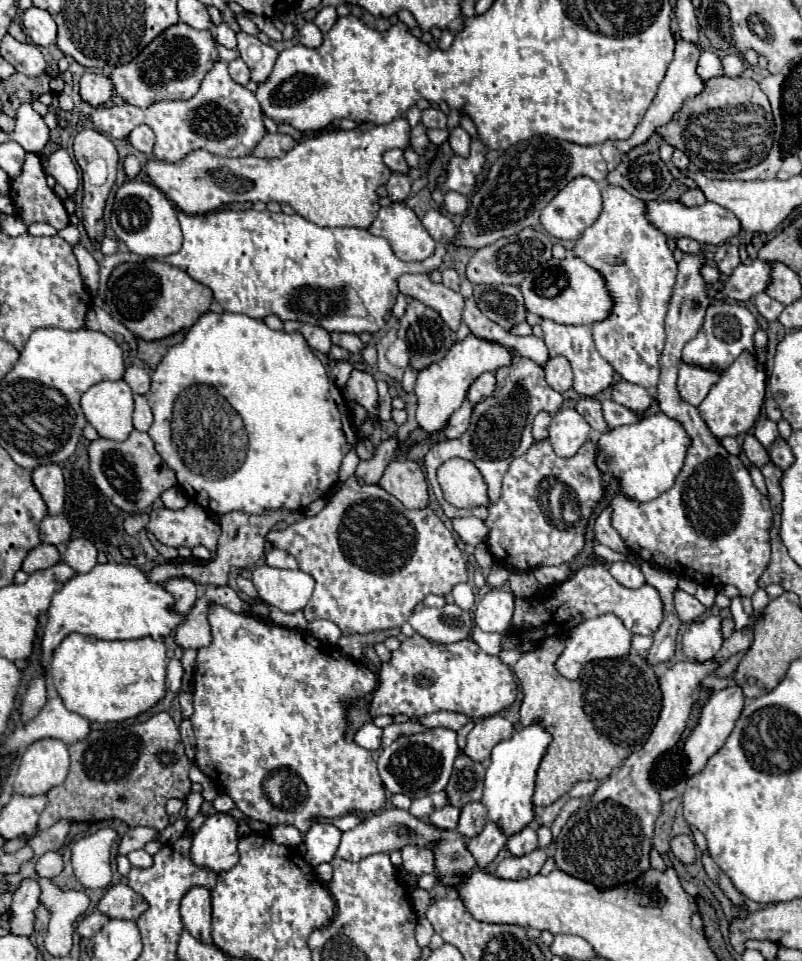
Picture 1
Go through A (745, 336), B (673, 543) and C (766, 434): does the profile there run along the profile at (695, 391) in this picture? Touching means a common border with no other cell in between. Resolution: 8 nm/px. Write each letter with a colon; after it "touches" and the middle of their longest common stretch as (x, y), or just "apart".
A: touches (701, 367)
B: touches (678, 391)
C: apart

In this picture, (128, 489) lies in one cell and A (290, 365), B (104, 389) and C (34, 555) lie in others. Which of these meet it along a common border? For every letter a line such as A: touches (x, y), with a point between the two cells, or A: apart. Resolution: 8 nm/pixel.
A: touches (161, 458)
B: touches (116, 439)
C: apart

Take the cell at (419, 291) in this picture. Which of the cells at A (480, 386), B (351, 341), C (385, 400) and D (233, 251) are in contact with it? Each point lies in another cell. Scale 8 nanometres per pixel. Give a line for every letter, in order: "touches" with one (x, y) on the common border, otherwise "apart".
A: apart
B: apart
C: apart
D: touches (406, 273)

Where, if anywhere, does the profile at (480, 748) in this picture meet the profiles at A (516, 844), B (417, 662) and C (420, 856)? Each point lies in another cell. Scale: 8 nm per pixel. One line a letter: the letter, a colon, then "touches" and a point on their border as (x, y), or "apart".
A: apart
B: touches (487, 716)
C: apart

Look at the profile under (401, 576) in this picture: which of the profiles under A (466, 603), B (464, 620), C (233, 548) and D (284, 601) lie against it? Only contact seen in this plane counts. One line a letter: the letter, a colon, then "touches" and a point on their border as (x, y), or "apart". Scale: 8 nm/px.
A: touches (458, 583)
B: touches (412, 613)
C: touches (296, 521)
D: touches (313, 588)

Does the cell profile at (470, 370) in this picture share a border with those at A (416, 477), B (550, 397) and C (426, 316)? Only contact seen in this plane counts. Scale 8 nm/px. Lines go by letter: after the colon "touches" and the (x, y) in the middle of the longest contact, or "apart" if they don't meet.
A: apart
B: touches (504, 365)
C: touches (439, 360)

